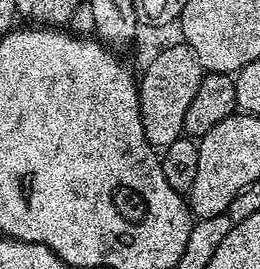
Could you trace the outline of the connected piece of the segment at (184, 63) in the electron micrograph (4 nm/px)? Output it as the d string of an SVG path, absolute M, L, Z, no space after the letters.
M187 44L162 49L161 53L148 61L144 67L145 74L140 74L137 90L143 131L150 145L158 151L163 151L185 133L183 118L187 115L191 99L195 99L195 91L199 91L203 70L195 51L191 51Z

